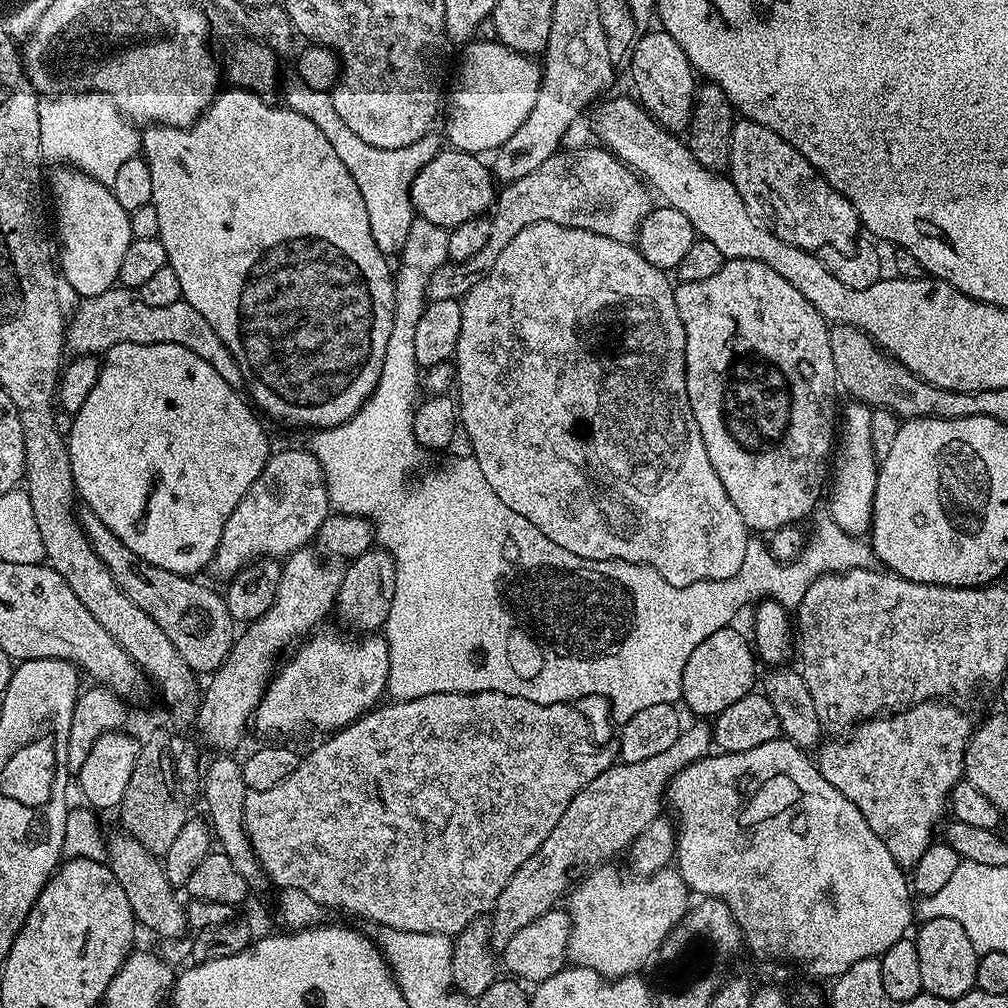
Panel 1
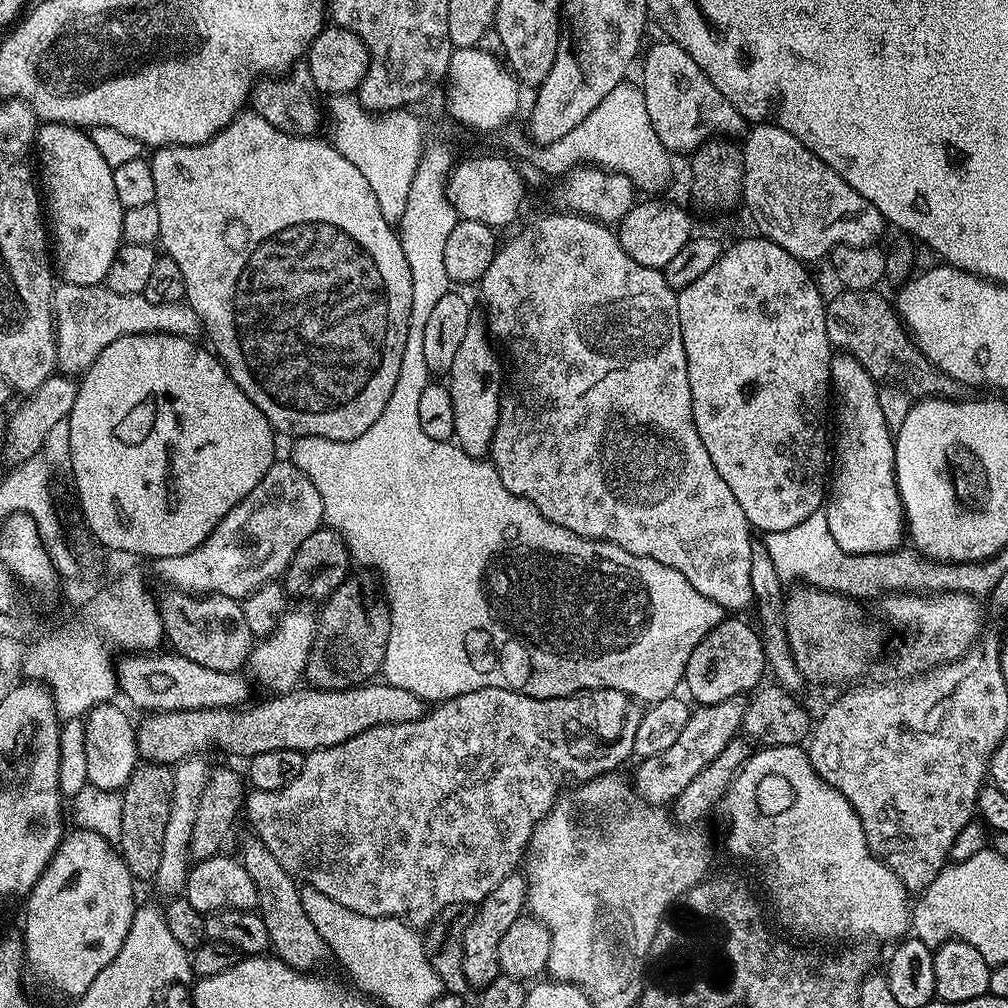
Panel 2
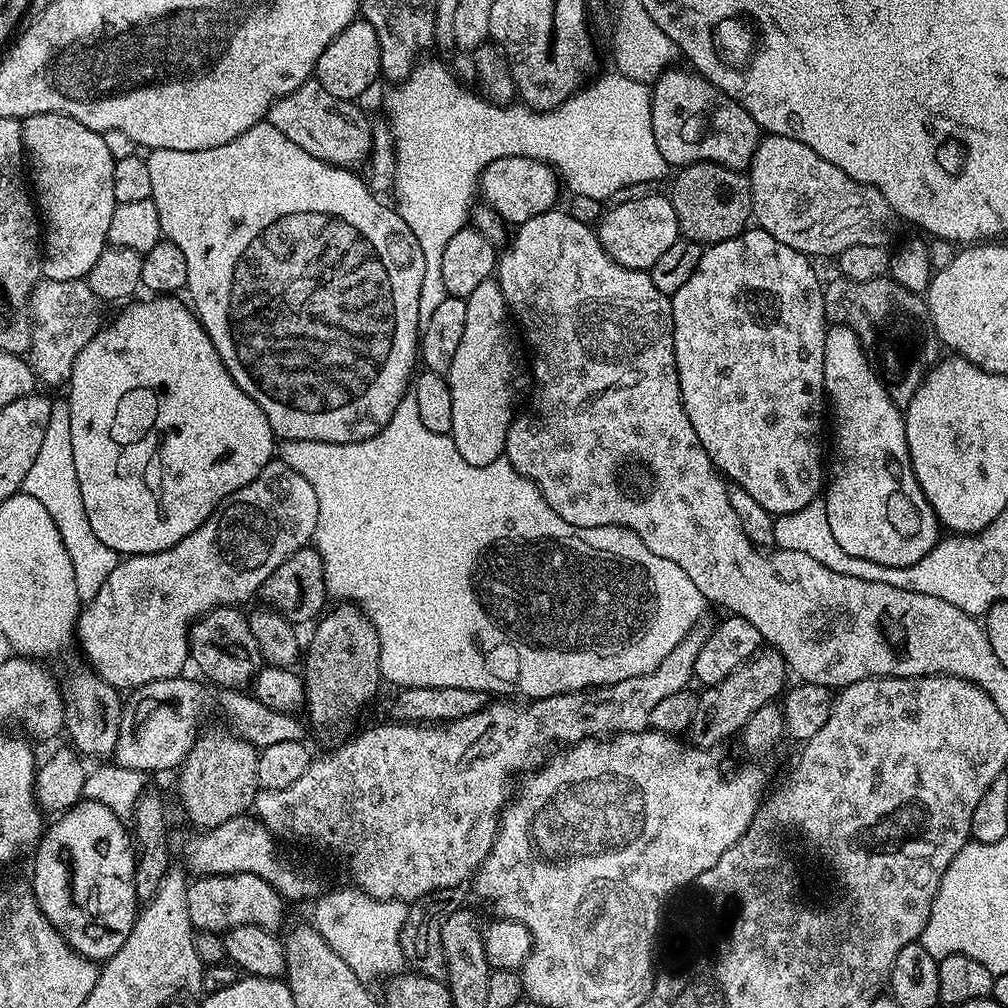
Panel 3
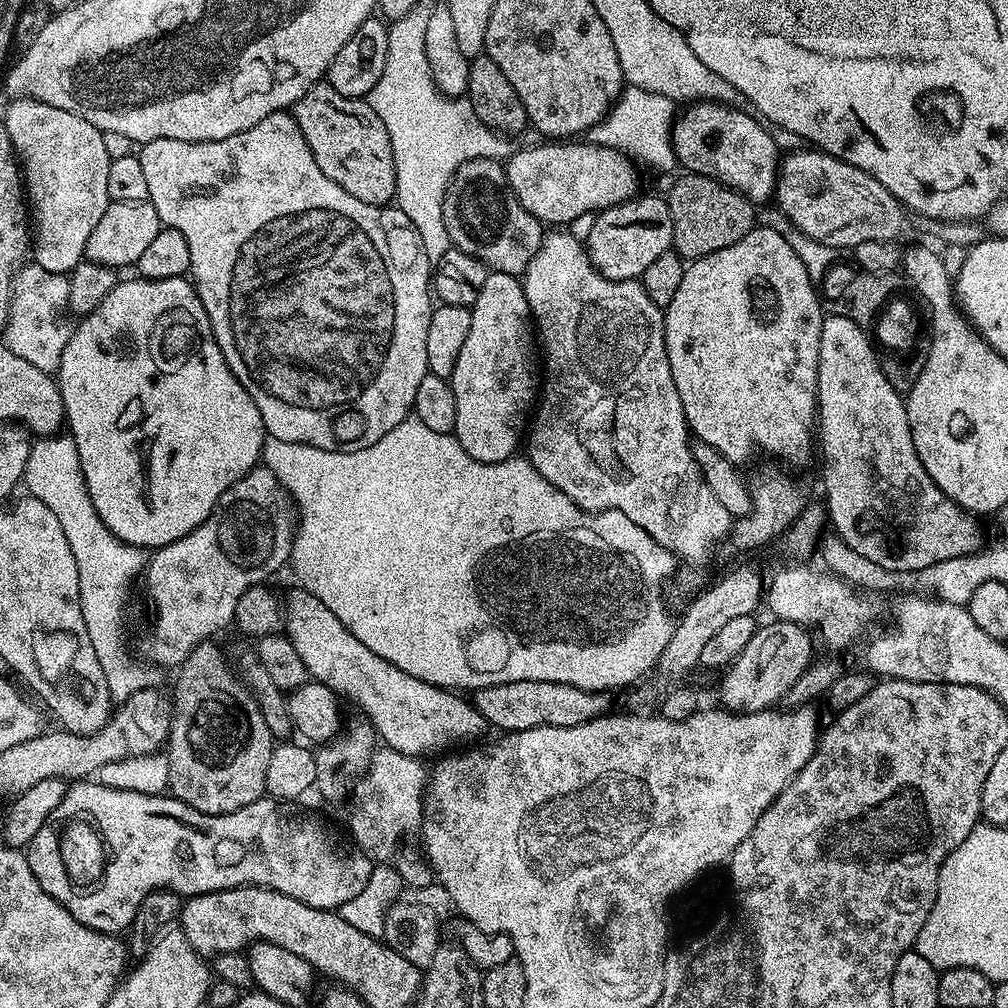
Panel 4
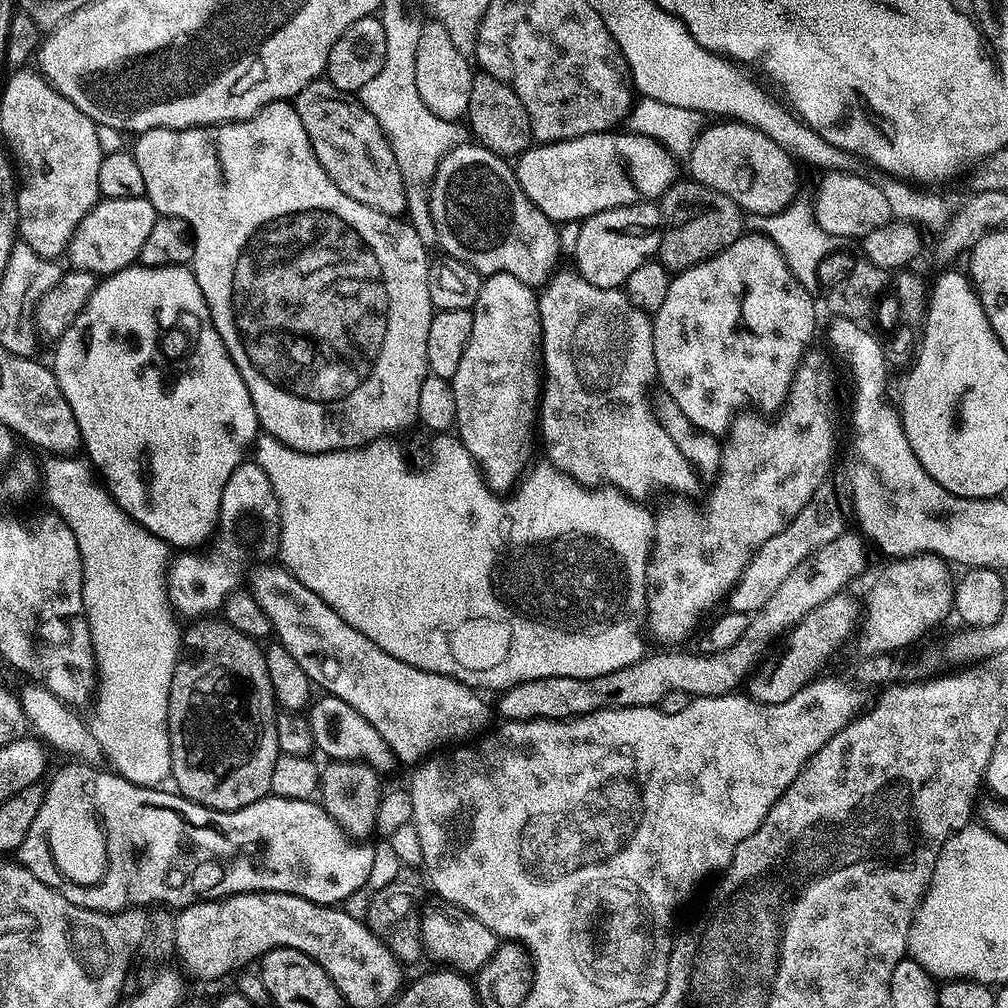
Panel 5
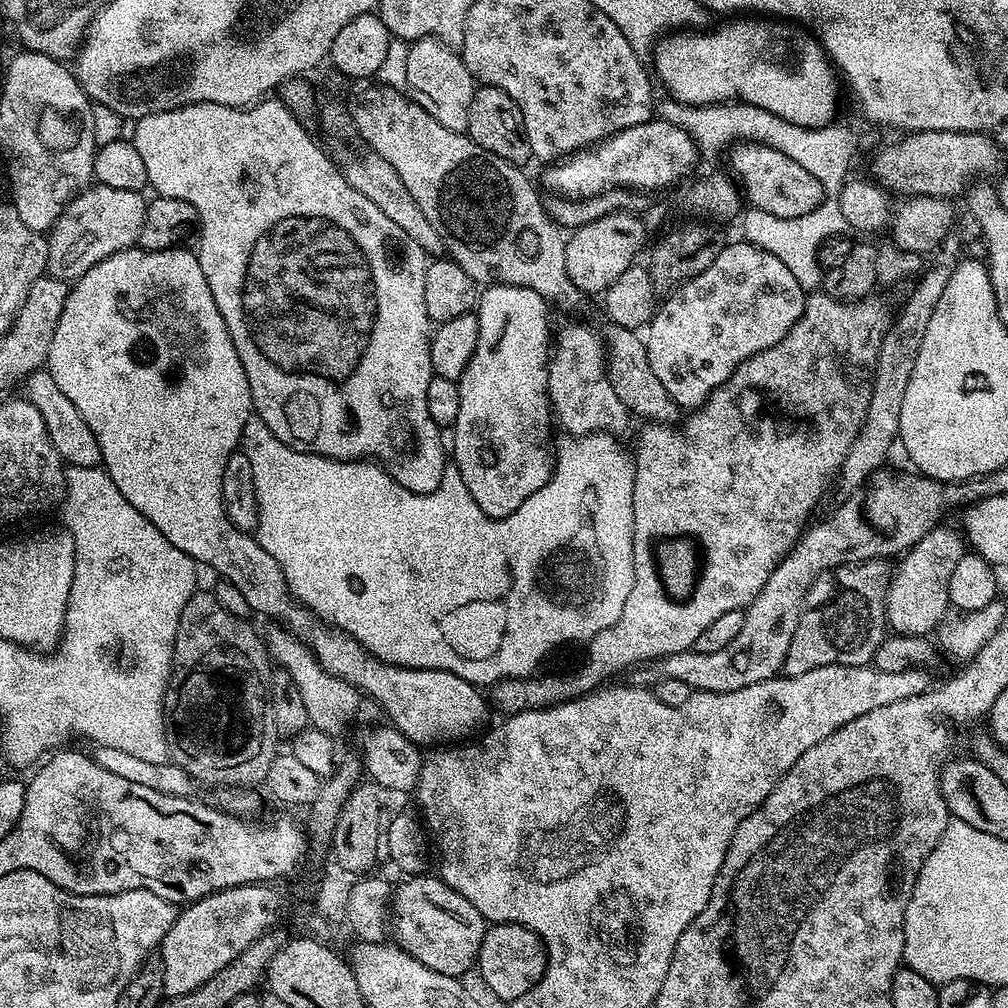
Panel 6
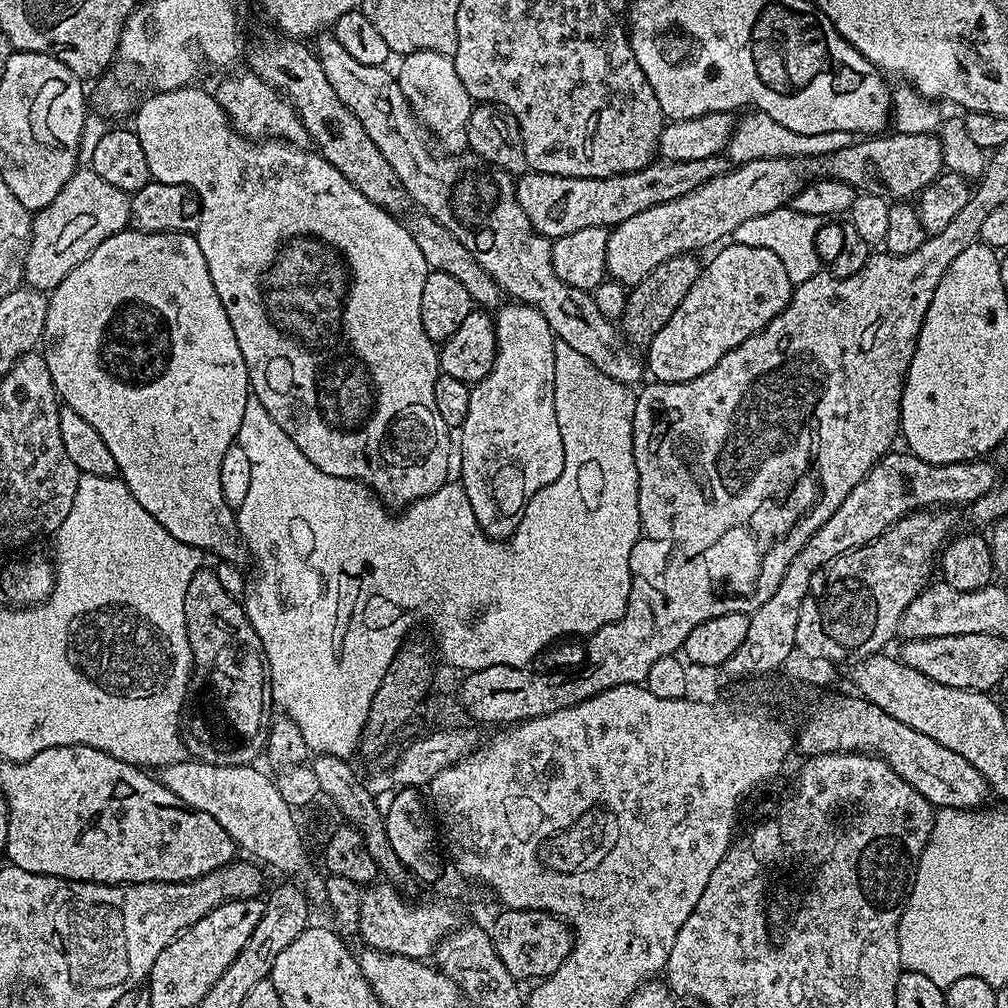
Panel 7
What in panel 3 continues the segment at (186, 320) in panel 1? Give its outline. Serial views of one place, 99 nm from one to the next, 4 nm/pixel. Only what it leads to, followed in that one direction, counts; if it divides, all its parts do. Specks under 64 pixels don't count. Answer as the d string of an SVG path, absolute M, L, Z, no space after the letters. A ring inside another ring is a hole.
M41 279L36 285L32 291L32 301L28 304L32 321L32 342L26 359L32 365L32 372L41 385L67 385L74 370L74 358L82 354L86 342L90 342L100 333L100 308L102 302L86 282Z

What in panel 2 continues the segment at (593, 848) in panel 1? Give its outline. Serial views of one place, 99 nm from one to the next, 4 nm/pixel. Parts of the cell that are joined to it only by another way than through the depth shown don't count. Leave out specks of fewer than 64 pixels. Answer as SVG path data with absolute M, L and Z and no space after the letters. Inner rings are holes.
M743 699L701 704L690 714L682 734L660 756L645 756L636 768L634 787L642 799L657 806L668 806L689 786L704 766L722 753L726 744L738 736L744 725ZM513 874L498 882L498 886L494 886L494 890L490 890L490 894L473 911L477 912L473 914L468 929L462 932L462 968L466 970L469 989L479 990L490 986L490 982L502 974L498 962L498 942L502 942L502 934L514 926L518 917L525 915L527 903L528 886L525 877Z

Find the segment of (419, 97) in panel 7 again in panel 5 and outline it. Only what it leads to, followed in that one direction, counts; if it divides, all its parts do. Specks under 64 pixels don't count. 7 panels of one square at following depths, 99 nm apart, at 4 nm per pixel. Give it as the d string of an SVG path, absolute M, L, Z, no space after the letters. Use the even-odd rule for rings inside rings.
M425 23L418 34L418 54L414 54L414 82L422 102L426 102L430 111L443 120L459 121L468 111L473 75L469 57L458 54L458 46L450 42L446 26Z

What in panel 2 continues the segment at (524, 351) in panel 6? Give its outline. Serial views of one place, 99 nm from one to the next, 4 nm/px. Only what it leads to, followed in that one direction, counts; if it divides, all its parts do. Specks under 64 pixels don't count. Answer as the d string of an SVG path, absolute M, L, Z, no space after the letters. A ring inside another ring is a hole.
M474 318L466 330L466 338L462 346L458 346L458 354L454 357L454 366L450 373L450 387L452 397L454 398L454 426L456 427L455 439L466 454L477 458L484 458L492 451L492 439L494 430L498 426L500 417L500 405L502 403L502 388L500 392L500 383L505 383L506 376L500 373L501 357L496 357L497 349L494 347L494 341L486 327L485 321L480 318Z

